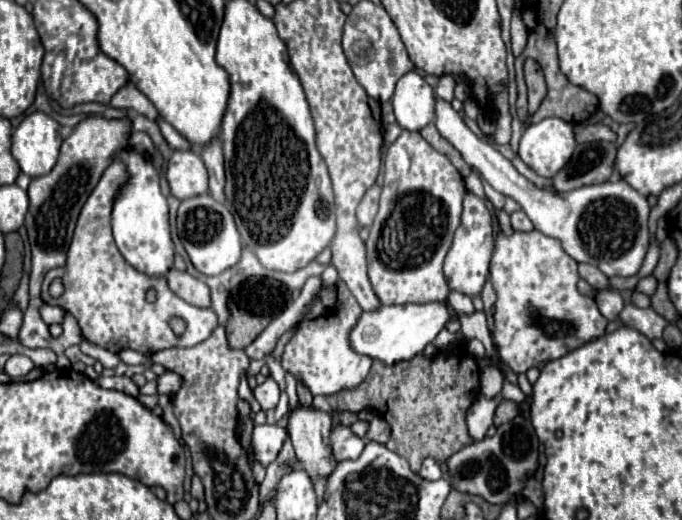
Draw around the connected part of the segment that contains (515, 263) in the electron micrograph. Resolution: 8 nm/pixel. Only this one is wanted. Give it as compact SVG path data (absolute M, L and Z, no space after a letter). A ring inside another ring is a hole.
M515 231L511 237L505 237L499 233L495 251L491 257L491 283L497 291L497 303L495 303L495 327L493 327L493 343L495 353L493 357L481 357L477 359L479 367L497 365L499 371L505 375L505 369L511 369L513 373L527 373L531 367L539 367L541 363L555 361L563 355L567 355L575 347L583 347L591 339L599 339L607 331L607 319L599 313L595 299L585 297L577 291L577 261L569 257L561 243L553 237L543 235L541 231L531 233L519 233Z

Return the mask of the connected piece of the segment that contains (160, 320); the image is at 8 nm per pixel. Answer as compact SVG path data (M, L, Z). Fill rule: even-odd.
M115 159L105 169L101 181L97 183L93 193L85 201L85 207L81 209L75 235L69 247L67 263L65 267L51 269L45 275L41 297L47 305L57 305L69 311L77 319L83 339L113 353L121 353L123 349L133 349L143 355L153 355L169 347L193 347L205 341L217 327L217 315L213 313L213 309L199 309L195 305L181 301L169 289L165 277L145 277L143 273L137 273L131 265L125 263L119 249L115 247L109 223L111 209L119 191L125 187L127 179L129 171L121 159ZM53 279L63 279L65 291L61 297L49 295L49 285ZM149 289L157 291L155 303L147 303L145 299L145 293ZM173 315L185 319L187 329L183 335L175 335L171 331L169 317Z

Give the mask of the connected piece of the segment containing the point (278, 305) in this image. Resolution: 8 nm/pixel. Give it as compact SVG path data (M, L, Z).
M251 277L249 281L245 281L243 285L239 285L229 299L229 309L231 309L231 317L227 321L227 341L231 349L245 349L247 345L251 345L259 333L275 319L283 313L285 305L289 299L289 289L275 281L275 279L267 279L267 277Z

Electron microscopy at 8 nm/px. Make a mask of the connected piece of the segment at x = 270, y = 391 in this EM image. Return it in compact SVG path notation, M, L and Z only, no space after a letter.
M267 377L267 381L263 385L257 385L255 399L259 401L263 411L273 409L279 403L279 387L277 387L277 383L271 377Z

